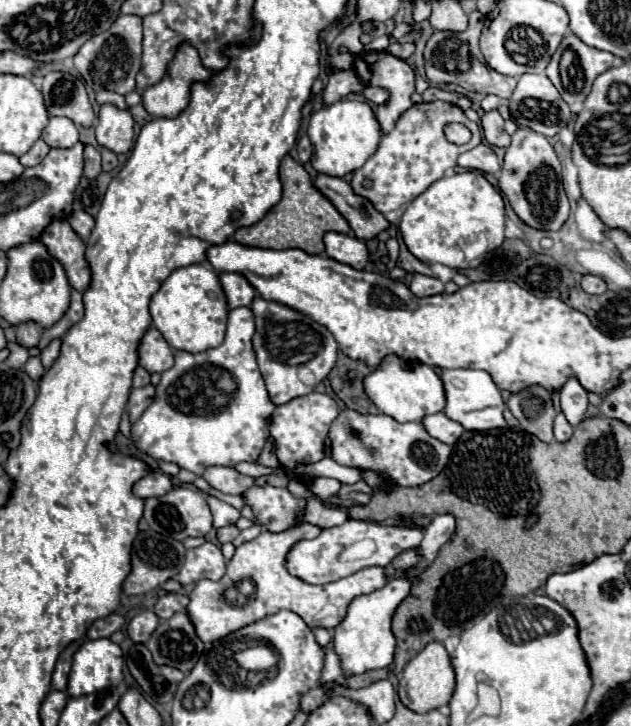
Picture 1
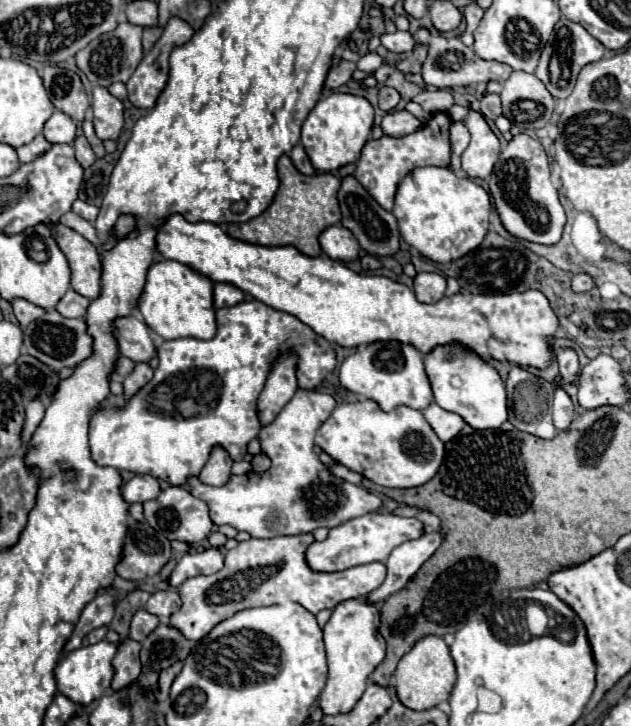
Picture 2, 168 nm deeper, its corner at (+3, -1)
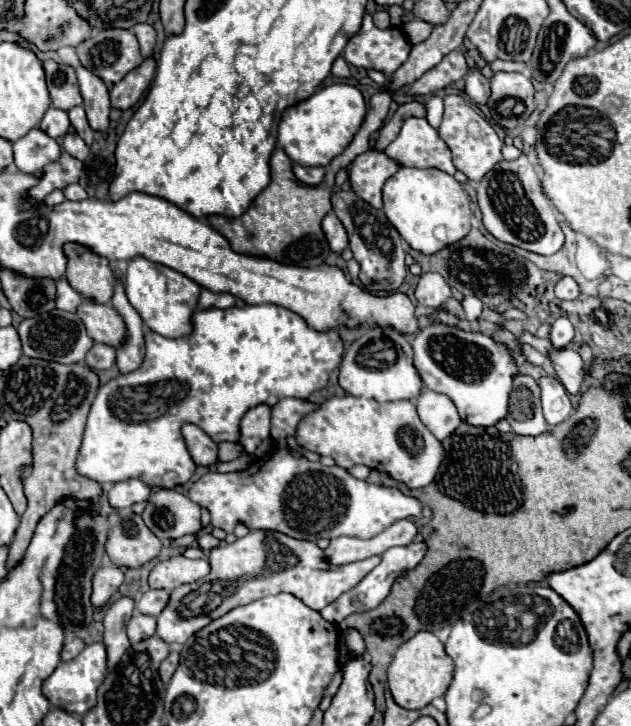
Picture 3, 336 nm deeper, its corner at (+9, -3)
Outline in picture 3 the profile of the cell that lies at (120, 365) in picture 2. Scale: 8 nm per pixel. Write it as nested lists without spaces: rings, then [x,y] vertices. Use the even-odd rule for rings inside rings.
[[[94,344],[86,356],[86,364],[92,370],[108,370],[116,362],[116,350],[106,344]]]

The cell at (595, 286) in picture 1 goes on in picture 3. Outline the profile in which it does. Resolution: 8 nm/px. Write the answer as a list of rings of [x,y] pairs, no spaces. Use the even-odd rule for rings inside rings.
[[[562,276],[560,282],[556,284],[556,296],[562,298],[562,300],[574,300],[580,296],[580,288],[576,284],[574,278],[570,276]]]

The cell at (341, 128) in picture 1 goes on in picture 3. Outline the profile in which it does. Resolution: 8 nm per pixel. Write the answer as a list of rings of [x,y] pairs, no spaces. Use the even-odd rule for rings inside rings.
[[[332,84],[318,88],[308,100],[288,108],[278,126],[278,146],[300,166],[328,166],[332,158],[344,152],[366,116],[366,102],[358,88]]]

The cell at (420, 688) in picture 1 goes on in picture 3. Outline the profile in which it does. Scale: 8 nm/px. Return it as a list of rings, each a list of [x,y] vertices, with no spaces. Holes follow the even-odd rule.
[[[418,632],[408,642],[404,642],[388,668],[388,688],[398,706],[406,710],[418,710],[428,706],[434,698],[444,696],[452,682],[454,664],[444,652],[444,644],[432,632]]]

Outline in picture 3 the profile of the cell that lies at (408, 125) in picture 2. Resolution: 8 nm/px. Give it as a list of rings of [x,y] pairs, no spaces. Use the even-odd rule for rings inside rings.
[[[424,118],[422,122],[404,122],[400,134],[384,152],[396,158],[402,166],[438,168],[448,174],[456,172],[450,148]]]

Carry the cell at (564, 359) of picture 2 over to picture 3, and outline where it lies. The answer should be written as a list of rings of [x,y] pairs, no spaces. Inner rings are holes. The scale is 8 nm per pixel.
[[[558,318],[552,324],[552,332],[550,332],[550,342],[554,348],[564,348],[570,340],[574,338],[574,328],[570,324],[568,318]]]

